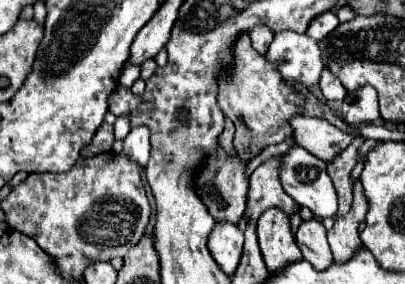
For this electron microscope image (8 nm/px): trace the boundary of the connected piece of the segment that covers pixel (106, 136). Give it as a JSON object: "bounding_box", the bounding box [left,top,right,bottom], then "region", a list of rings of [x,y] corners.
{"bounding_box":[82,123,114,157],"region":[[[104,123],[98,133],[94,135],[94,141],[90,141],[90,145],[86,145],[82,149],[82,157],[94,157],[98,153],[108,153],[112,151],[112,143],[114,143],[114,125]]]}

